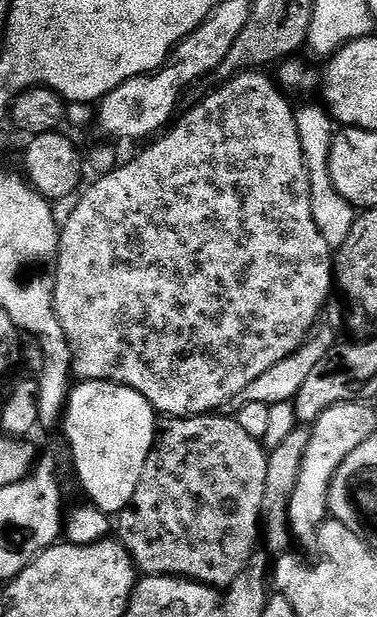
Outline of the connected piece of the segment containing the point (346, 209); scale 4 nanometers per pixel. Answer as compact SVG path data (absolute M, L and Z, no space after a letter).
M321 104L318 105L299 108L294 118L296 131L300 131L300 147L304 151L304 163L308 167L308 179L312 187L312 219L316 219L316 227L330 244L331 250L337 251L344 239L348 239L348 231L352 231L356 210L348 203L348 199L344 199L344 195L340 195L340 191L336 191L332 183L332 175L328 171L328 155L332 151L336 125L329 112Z

